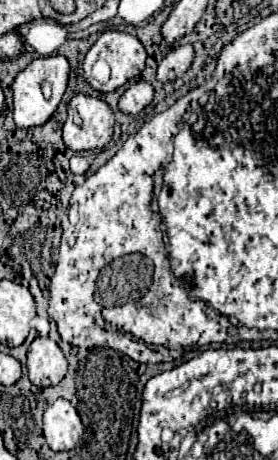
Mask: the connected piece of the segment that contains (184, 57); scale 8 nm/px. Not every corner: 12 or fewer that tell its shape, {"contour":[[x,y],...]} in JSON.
{"contour":[[182,44],[164,56],[156,78],[182,78],[194,60],[192,44]]}

